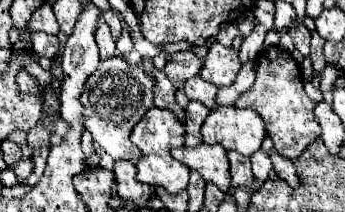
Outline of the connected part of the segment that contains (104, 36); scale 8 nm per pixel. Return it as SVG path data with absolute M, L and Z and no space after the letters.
M99 16L99 26L95 30L95 42L99 46L99 52L103 52L103 54L105 52L115 52L115 42L113 42L113 38L109 34L109 26L103 20L103 16Z

